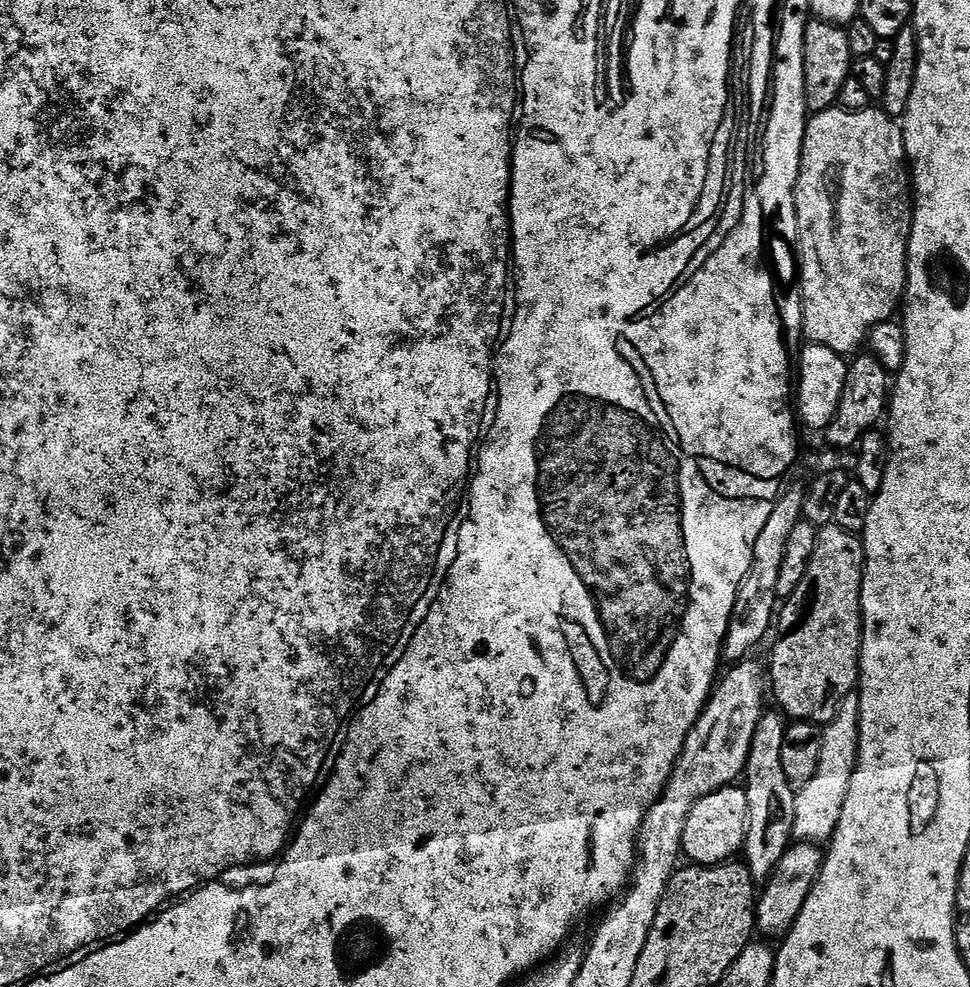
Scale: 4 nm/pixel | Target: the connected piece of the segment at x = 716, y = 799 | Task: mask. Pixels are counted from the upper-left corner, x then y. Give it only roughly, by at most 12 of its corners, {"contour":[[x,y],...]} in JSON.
{"contour":[[743,787],[706,794],[690,810],[683,855],[711,866],[741,855]]}

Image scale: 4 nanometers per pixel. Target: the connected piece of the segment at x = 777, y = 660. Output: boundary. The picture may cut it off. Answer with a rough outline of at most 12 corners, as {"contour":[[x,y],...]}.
{"contour":[[817,531],[770,692],[812,722],[860,682],[864,545]]}

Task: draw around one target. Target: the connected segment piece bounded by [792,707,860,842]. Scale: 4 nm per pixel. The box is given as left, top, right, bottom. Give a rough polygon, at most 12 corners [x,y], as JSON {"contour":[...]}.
{"contour":[[855,707],[823,729],[822,758],[796,793],[793,837],[828,842],[860,754]]}

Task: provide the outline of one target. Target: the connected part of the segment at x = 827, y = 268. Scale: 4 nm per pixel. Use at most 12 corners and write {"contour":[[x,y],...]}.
{"contour":[[815,113],[796,183],[805,341],[855,353],[908,287],[904,129]]}

